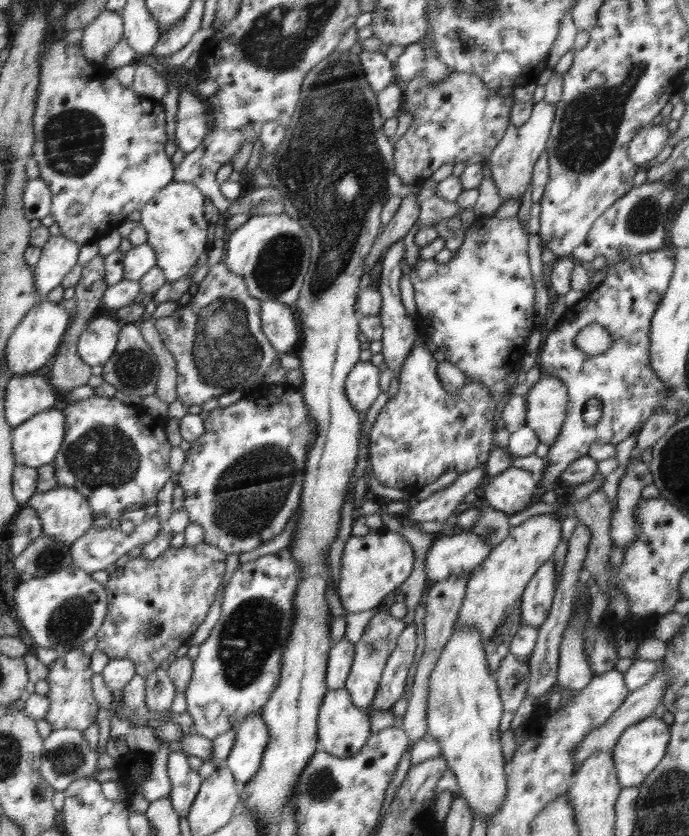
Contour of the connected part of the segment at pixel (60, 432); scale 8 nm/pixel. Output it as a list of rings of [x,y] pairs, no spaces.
[[[55,406],[13,427],[13,458],[17,465],[36,468],[50,465],[61,451],[68,432],[63,407]]]

